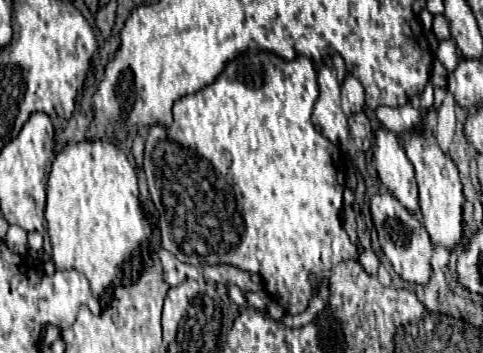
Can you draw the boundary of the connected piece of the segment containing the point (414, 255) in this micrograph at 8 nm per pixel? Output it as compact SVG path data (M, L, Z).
M377 192L371 198L371 216L375 230L379 234L379 244L383 248L383 254L393 264L393 270L407 282L413 284L427 284L431 276L431 240L423 224L401 206L401 202L391 196L389 192Z

